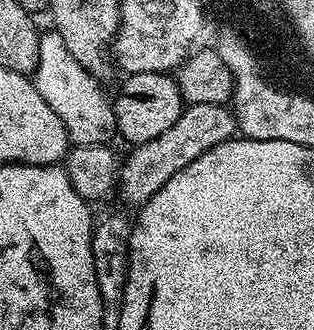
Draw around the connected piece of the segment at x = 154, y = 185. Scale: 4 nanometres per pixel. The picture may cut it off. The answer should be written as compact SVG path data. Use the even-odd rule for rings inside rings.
M191 103L182 110L179 121L171 125L171 129L159 133L159 137L151 137L151 141L143 141L132 148L129 156L124 156L119 176L119 195L122 195L133 209L140 208L147 202L179 169L187 169L191 161L203 157L207 149L215 149L215 145L223 145L223 141L234 138L238 134L237 118L224 103Z

